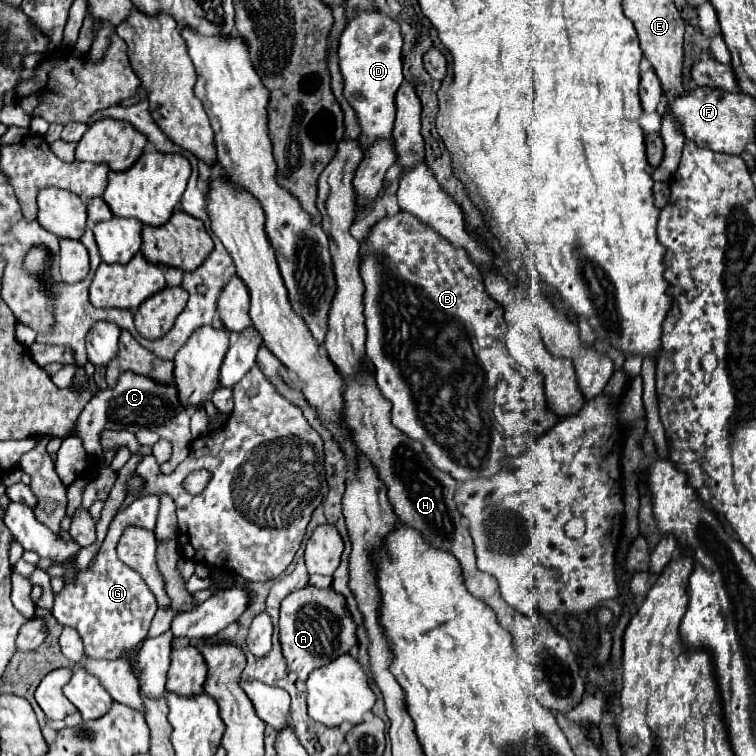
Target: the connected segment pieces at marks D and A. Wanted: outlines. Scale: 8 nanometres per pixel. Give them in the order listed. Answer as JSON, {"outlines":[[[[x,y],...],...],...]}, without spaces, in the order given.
{"outlines":[[[[360,12],[350,20],[338,46],[344,98],[354,108],[362,136],[376,142],[392,138],[396,104],[394,96],[402,84],[402,34],[398,24],[382,12]]],[[[314,586],[288,594],[280,606],[280,644],[288,670],[296,672],[300,680],[306,680],[312,670],[346,654],[356,644],[356,624],[346,608],[344,596],[332,588],[318,590]]]]}

